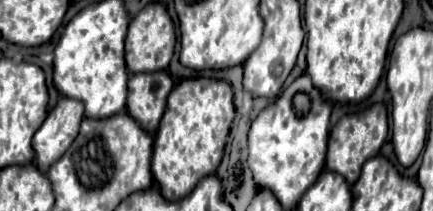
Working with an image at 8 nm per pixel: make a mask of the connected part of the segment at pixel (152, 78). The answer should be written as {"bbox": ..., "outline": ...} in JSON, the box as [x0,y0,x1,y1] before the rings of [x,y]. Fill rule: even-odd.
{"bbox":[127,71,173,135],"outline":[[[167,71],[131,73],[129,77],[127,113],[151,135],[157,131],[171,89],[173,79]]]}

